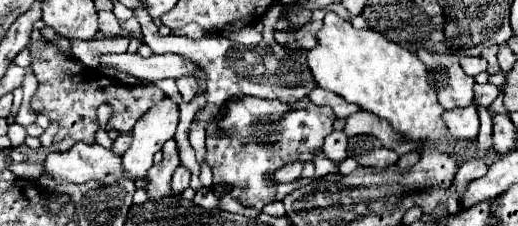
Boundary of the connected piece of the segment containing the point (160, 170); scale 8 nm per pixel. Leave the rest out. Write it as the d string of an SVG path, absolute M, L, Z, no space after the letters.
M170 139L164 143L162 147L162 161L158 165L152 165L150 171L146 173L146 179L148 179L148 185L146 185L146 191L148 195L154 199L154 201L162 201L164 197L170 195L170 179L172 179L172 173L174 169L180 165L180 159L178 159L178 149L176 149L176 141Z

